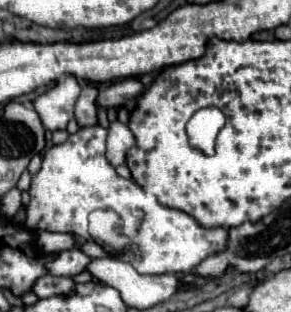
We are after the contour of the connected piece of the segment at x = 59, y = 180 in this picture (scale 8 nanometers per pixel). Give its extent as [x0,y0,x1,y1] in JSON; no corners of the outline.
[25,125,227,275]

